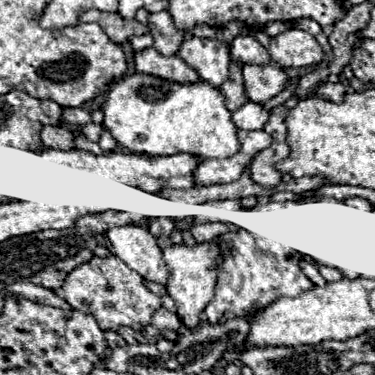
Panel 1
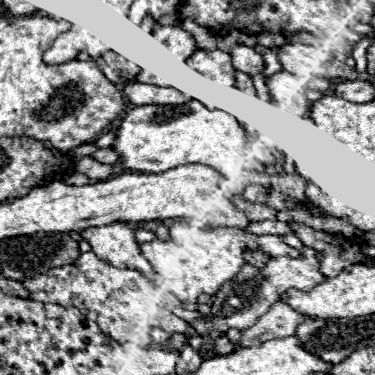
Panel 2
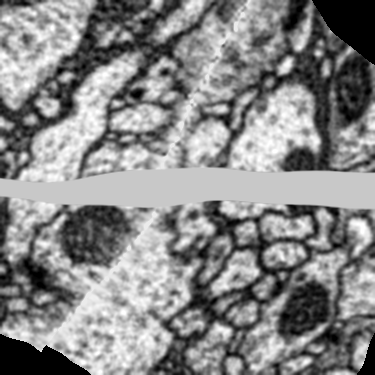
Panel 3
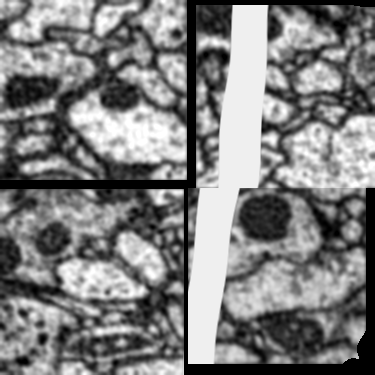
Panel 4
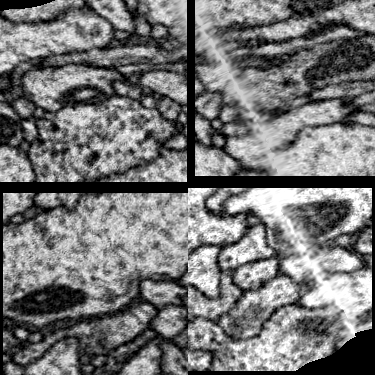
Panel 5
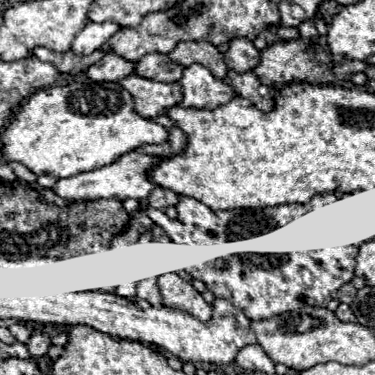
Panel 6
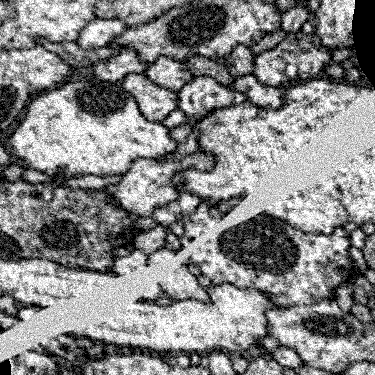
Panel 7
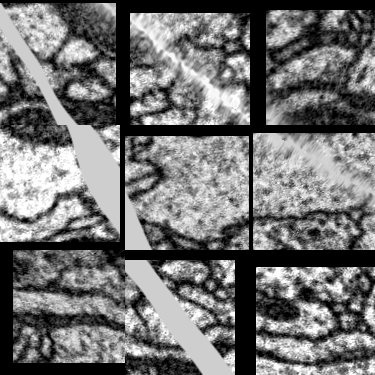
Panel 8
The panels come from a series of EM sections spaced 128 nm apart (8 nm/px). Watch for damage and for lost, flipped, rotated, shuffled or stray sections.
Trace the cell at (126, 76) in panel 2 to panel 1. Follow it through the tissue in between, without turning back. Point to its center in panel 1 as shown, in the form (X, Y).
(120, 31)

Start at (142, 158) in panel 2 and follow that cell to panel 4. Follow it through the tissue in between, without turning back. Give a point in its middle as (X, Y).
(120, 126)

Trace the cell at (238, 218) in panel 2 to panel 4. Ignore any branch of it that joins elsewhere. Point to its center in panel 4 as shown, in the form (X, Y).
(178, 219)

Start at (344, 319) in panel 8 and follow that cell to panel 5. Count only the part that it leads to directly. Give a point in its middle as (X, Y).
(23, 107)

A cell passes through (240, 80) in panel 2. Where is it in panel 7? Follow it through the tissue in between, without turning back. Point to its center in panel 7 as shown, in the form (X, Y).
(177, 119)

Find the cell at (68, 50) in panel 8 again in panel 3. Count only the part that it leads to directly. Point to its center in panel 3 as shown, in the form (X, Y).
(357, 228)

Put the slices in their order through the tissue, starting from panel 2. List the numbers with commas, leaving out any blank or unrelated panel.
2, 1, 4, 3, 7, 6, 5, 8

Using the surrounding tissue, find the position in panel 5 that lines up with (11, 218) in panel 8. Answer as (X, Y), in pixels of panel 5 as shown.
(346, 116)

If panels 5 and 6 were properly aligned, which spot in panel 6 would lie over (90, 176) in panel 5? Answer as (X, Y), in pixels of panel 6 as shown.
(281, 211)

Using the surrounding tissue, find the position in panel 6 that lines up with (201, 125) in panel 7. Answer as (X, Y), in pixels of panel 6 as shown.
(206, 120)

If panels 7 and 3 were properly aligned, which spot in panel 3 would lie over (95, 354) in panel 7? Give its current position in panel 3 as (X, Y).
(125, 13)

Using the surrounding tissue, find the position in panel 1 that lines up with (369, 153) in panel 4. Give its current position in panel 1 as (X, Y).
(357, 133)

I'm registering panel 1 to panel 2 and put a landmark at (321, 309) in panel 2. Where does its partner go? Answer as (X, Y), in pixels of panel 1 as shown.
(318, 326)

